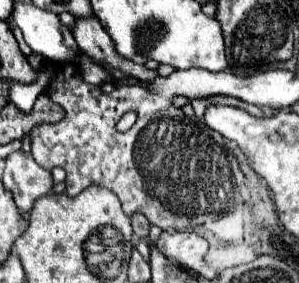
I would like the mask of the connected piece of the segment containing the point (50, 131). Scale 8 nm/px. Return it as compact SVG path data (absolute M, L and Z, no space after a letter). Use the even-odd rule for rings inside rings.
M53 62L51 70L51 82L49 86L45 86L43 94L47 92L47 96L53 102L63 106L65 118L57 124L33 126L31 154L35 162L47 170L55 166L61 166L65 170L65 184L69 196L77 196L93 184L105 186L119 196L123 212L127 216L141 212L151 220L151 224L159 226L161 230L197 228L211 220L217 220L221 214L233 212L243 204L239 190L247 178L241 172L235 154L231 150L227 154L227 140L219 132L211 132L211 128L207 128L205 122L197 120L195 134L195 120L187 118L181 108L173 106L171 100L157 96L155 92L149 92L147 86L119 84L119 88L115 88L111 94L103 94L97 86L87 84L81 72L71 62ZM129 110L137 112L137 126L133 126L131 132L119 134L115 130L115 124Z

